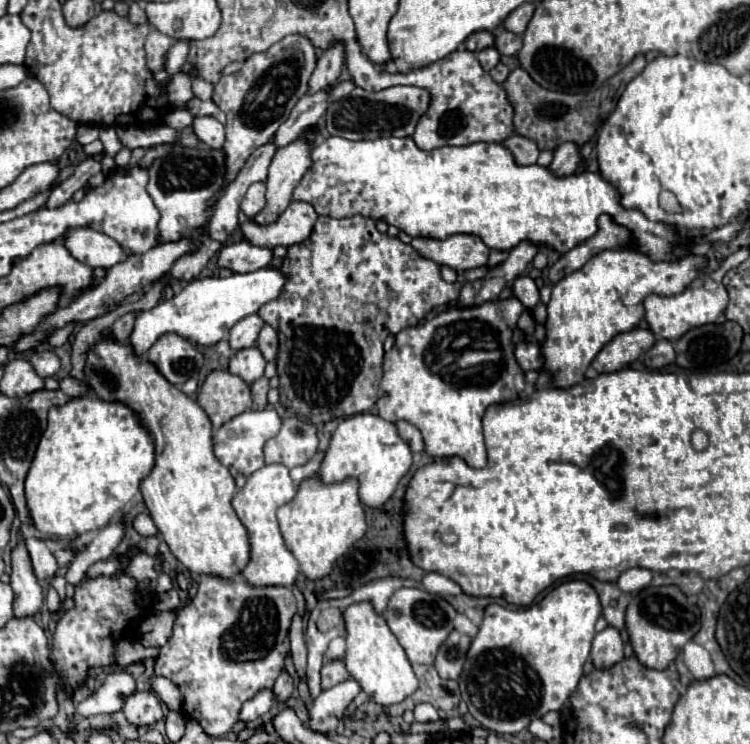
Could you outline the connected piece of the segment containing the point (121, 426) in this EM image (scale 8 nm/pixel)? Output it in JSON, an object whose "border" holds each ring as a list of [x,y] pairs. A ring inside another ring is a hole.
{"border":[[[74,397],[62,407],[52,407],[48,427],[38,443],[32,467],[25,479],[24,490],[34,527],[56,541],[72,541],[74,537],[106,527],[122,507],[136,495],[140,481],[154,467],[154,437],[142,425],[136,411],[120,401],[102,401],[96,397]]]}

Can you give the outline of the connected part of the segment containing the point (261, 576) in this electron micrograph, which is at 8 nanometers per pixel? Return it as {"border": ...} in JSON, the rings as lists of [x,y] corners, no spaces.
{"border":[[[272,463],[264,465],[260,471],[252,473],[246,479],[246,485],[238,491],[238,495],[232,501],[234,511],[238,513],[240,521],[246,525],[248,535],[250,535],[250,563],[244,567],[242,575],[250,585],[256,587],[266,587],[266,585],[282,585],[282,587],[292,587],[296,581],[296,575],[300,571],[298,561],[294,555],[286,549],[282,533],[278,529],[278,519],[276,519],[276,509],[282,507],[284,503],[292,501],[296,495],[296,487],[290,479],[290,473],[284,465]]]}

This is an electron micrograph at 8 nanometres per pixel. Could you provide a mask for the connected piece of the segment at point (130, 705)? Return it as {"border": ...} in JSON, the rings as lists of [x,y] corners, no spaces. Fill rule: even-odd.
{"border":[[[136,691],[132,693],[124,707],[122,707],[128,723],[142,727],[150,725],[150,721],[160,721],[162,709],[160,709],[160,699],[152,691]]]}

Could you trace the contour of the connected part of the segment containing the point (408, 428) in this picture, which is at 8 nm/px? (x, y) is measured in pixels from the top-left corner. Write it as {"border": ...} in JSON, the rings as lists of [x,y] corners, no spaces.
{"border":[[[398,421],[396,427],[398,427],[398,431],[400,431],[400,437],[412,447],[412,451],[424,451],[424,439],[422,439],[420,431],[418,431],[412,423],[408,423],[408,421]]]}

